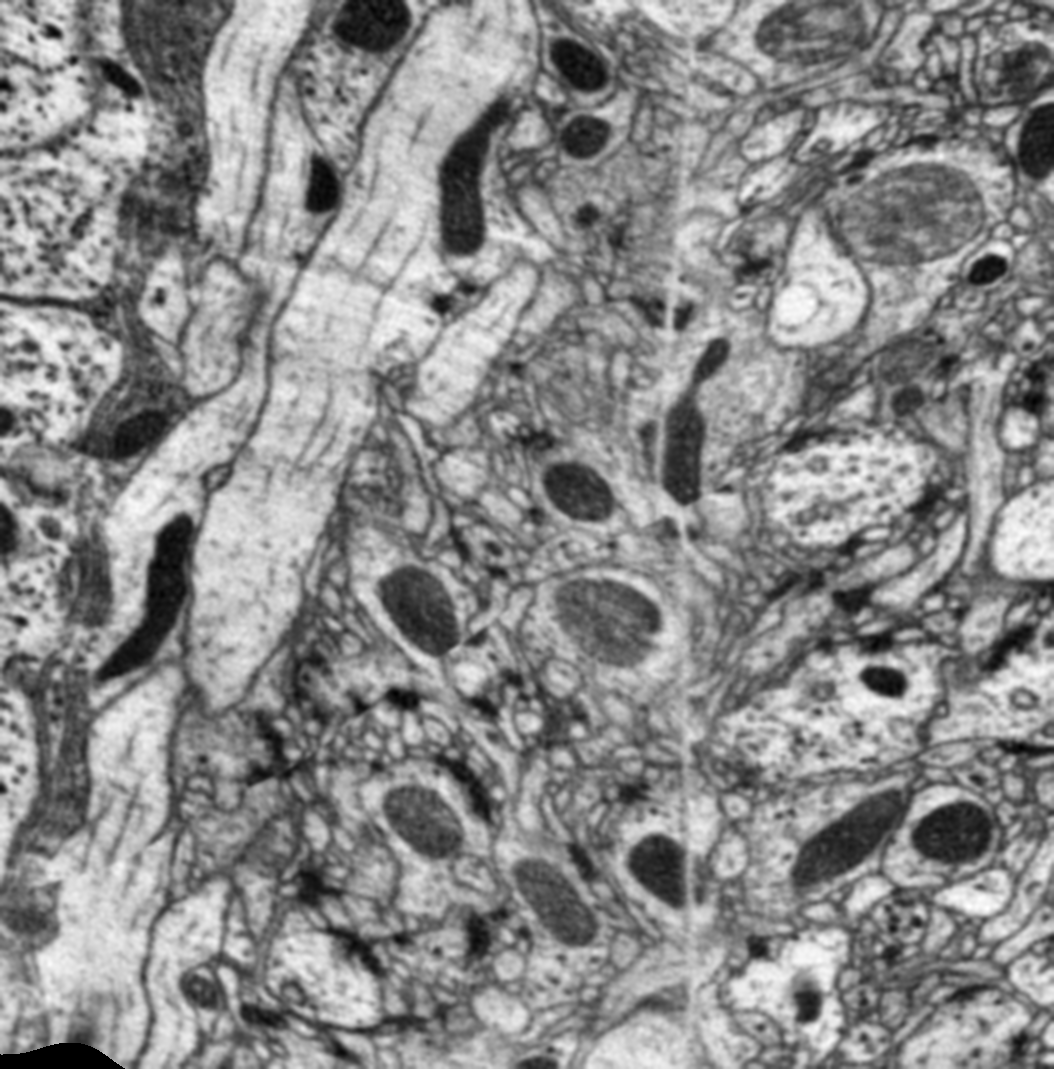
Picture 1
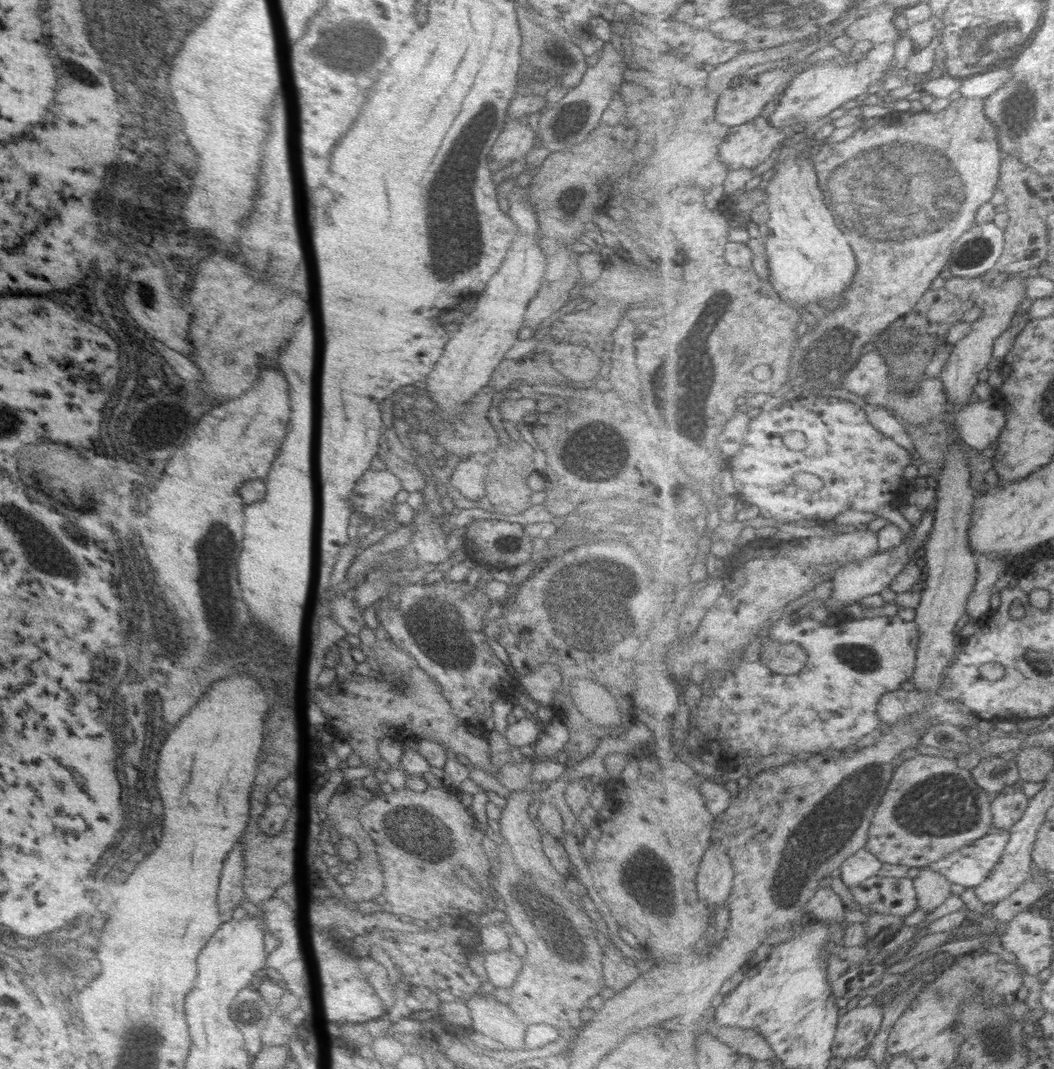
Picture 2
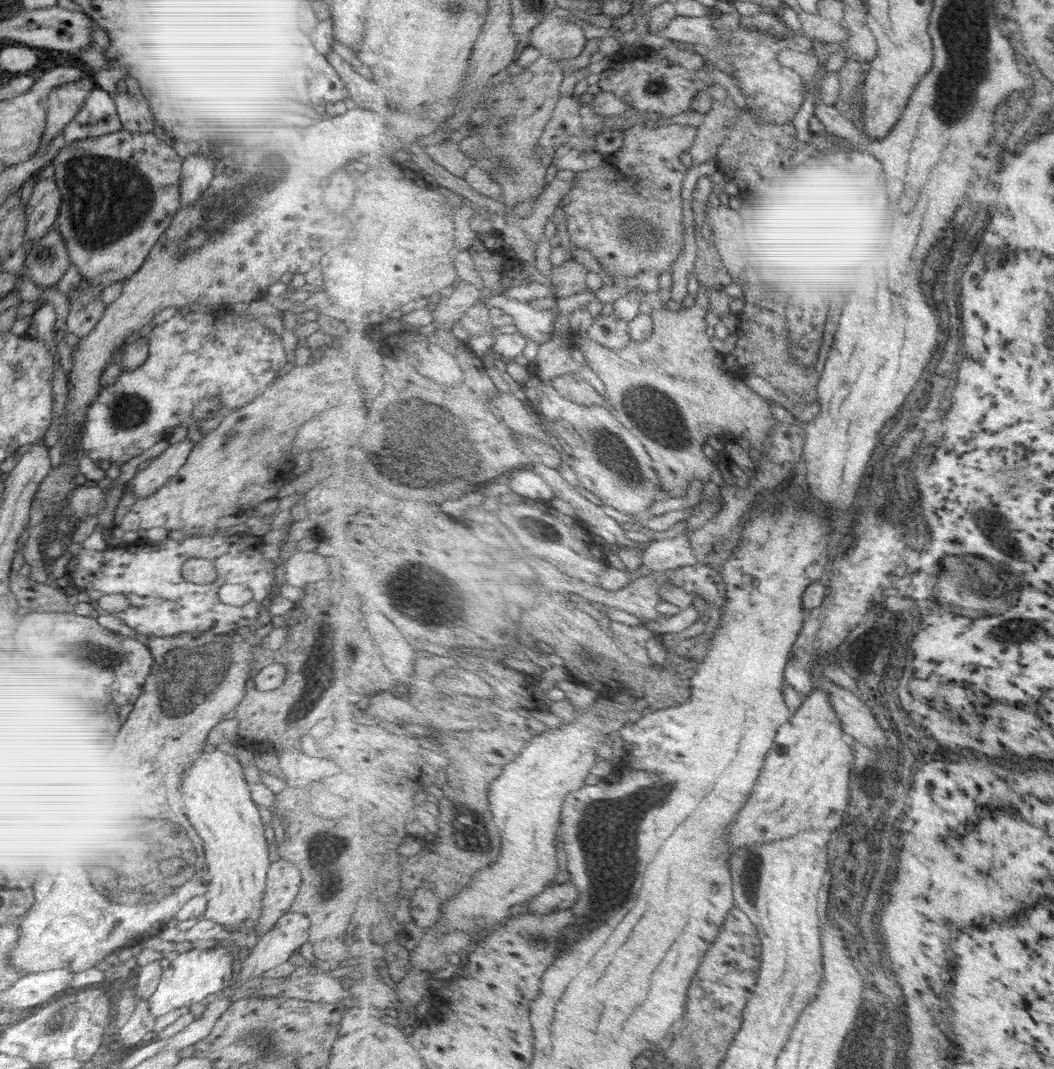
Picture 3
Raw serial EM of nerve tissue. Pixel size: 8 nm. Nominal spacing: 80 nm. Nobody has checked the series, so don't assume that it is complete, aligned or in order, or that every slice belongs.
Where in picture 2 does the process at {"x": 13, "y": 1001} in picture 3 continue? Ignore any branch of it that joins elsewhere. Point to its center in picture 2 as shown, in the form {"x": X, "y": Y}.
{"x": 982, "y": 86}

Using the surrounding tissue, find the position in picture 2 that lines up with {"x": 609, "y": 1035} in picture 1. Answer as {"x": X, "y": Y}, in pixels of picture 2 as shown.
{"x": 607, "y": 1063}

